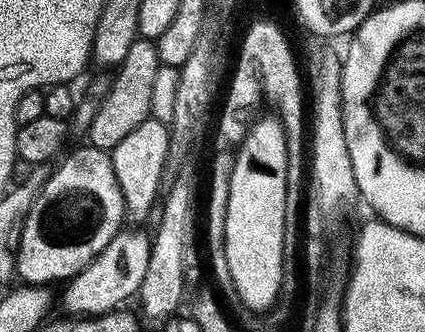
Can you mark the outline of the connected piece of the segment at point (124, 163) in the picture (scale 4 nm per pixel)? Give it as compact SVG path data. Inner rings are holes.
M150 120L139 124L119 148L111 152L115 176L119 180L119 188L123 192L125 201L125 213L130 219L137 222L145 222L153 205L162 197L161 181L165 178L165 169L171 166L170 155L170 127L164 122Z

